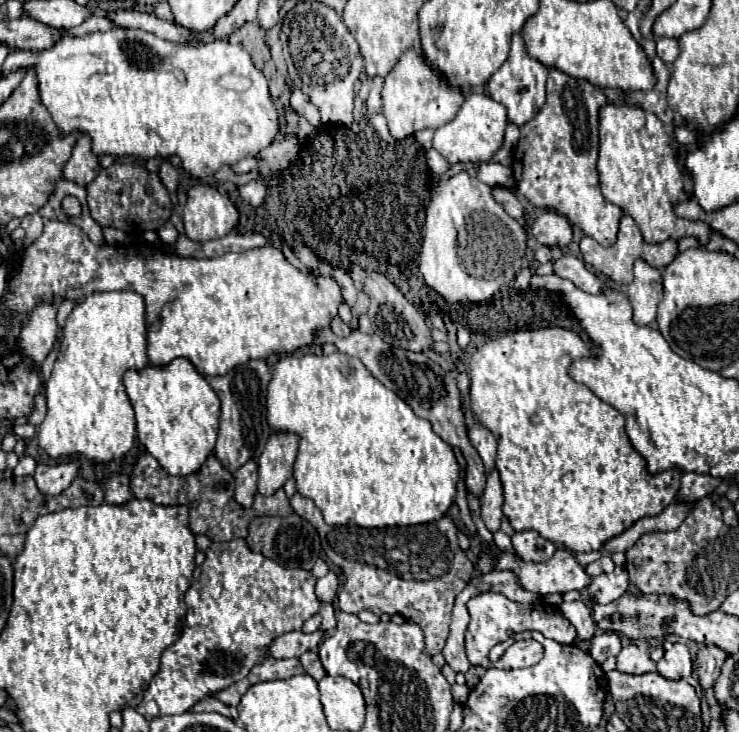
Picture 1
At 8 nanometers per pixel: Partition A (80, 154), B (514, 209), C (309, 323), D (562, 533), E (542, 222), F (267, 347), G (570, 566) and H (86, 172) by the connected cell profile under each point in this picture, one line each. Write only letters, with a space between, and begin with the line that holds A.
A H
B
C F
D
E
G

